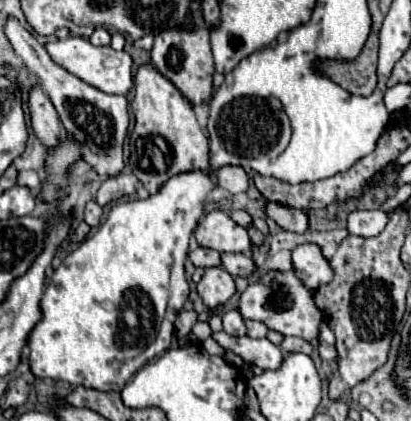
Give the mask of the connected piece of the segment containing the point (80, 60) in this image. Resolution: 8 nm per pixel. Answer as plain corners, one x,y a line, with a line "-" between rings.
80,36
48,42
44,48
58,66
106,94
126,94
132,88
132,58
126,52
116,52
110,46
92,46
86,38

